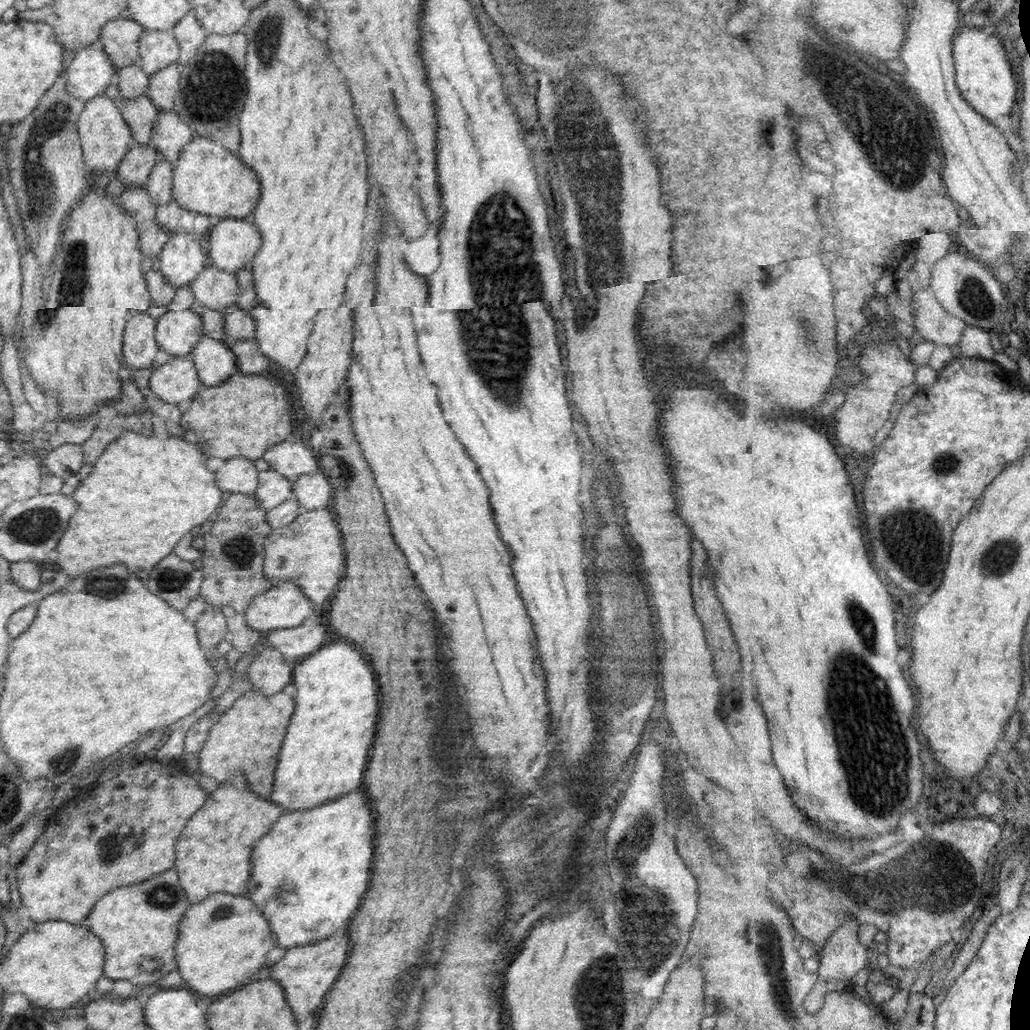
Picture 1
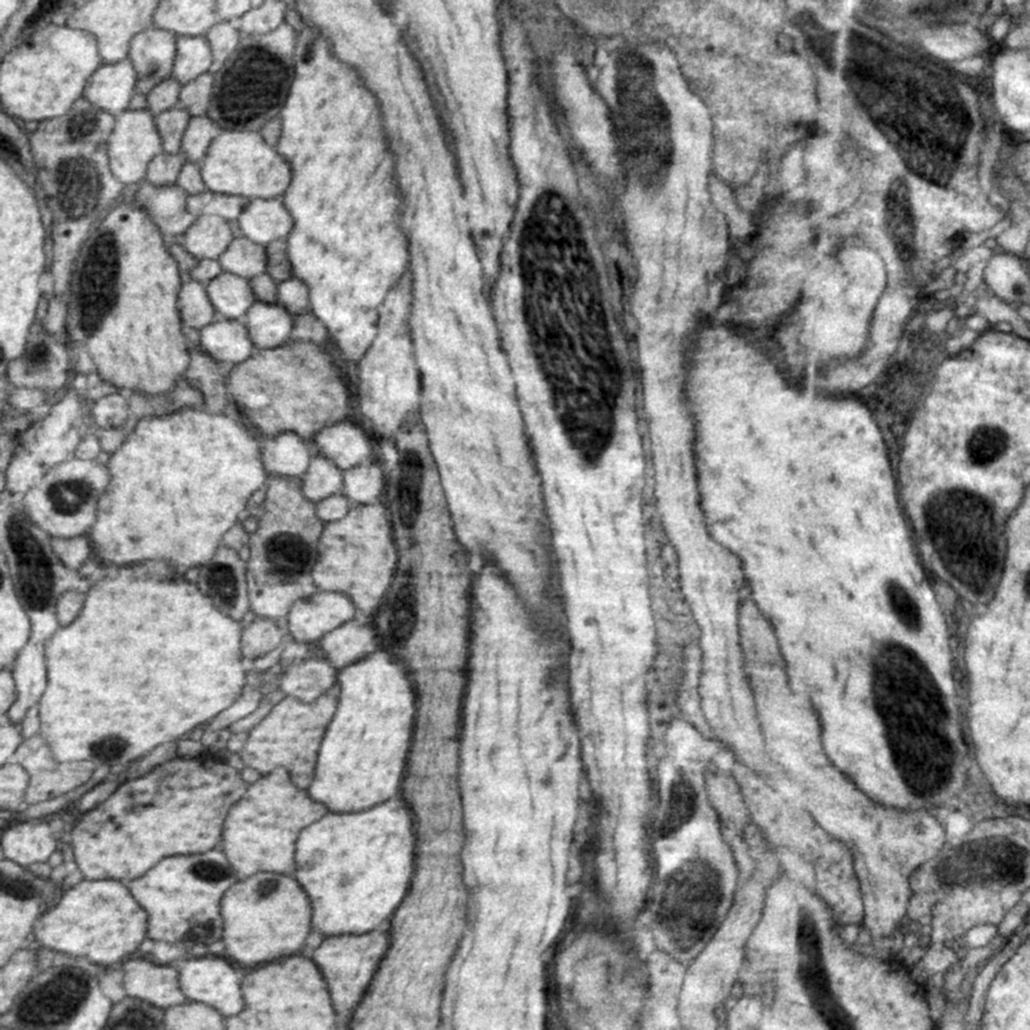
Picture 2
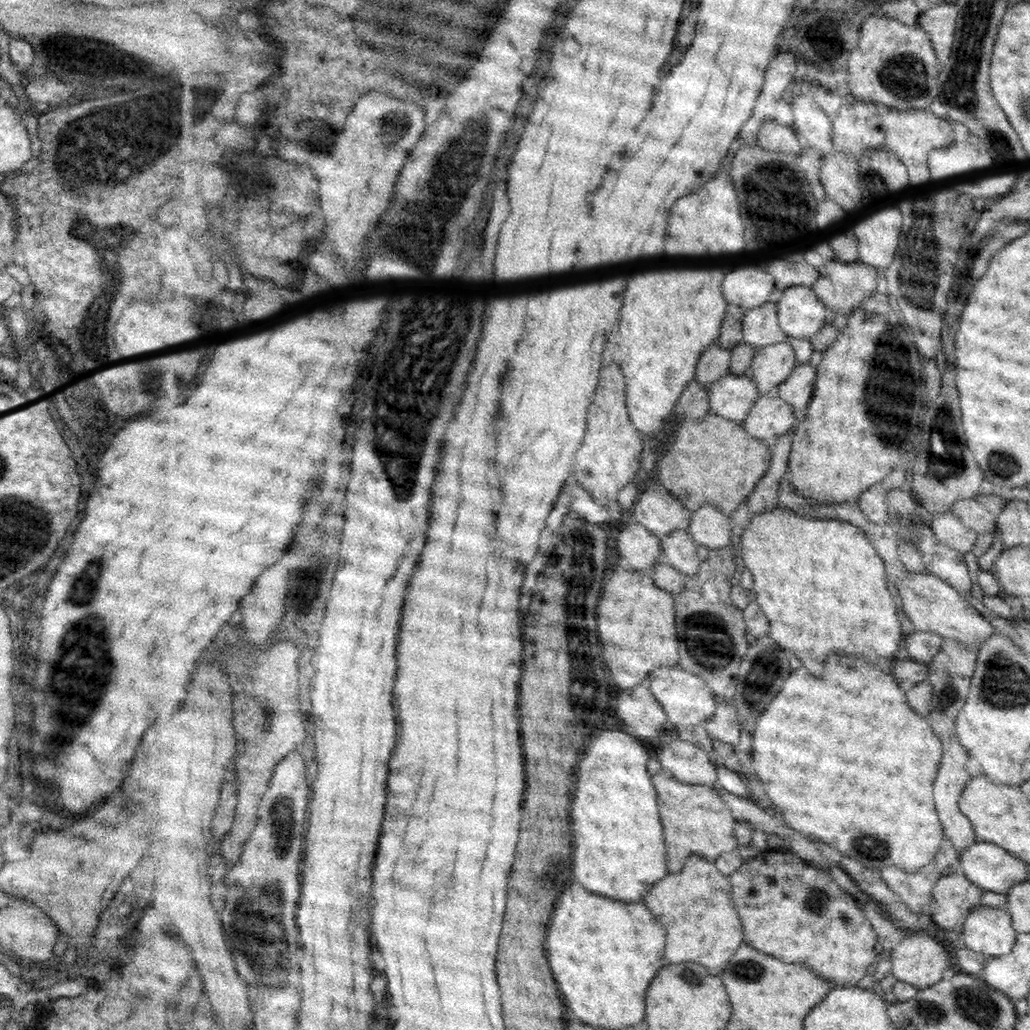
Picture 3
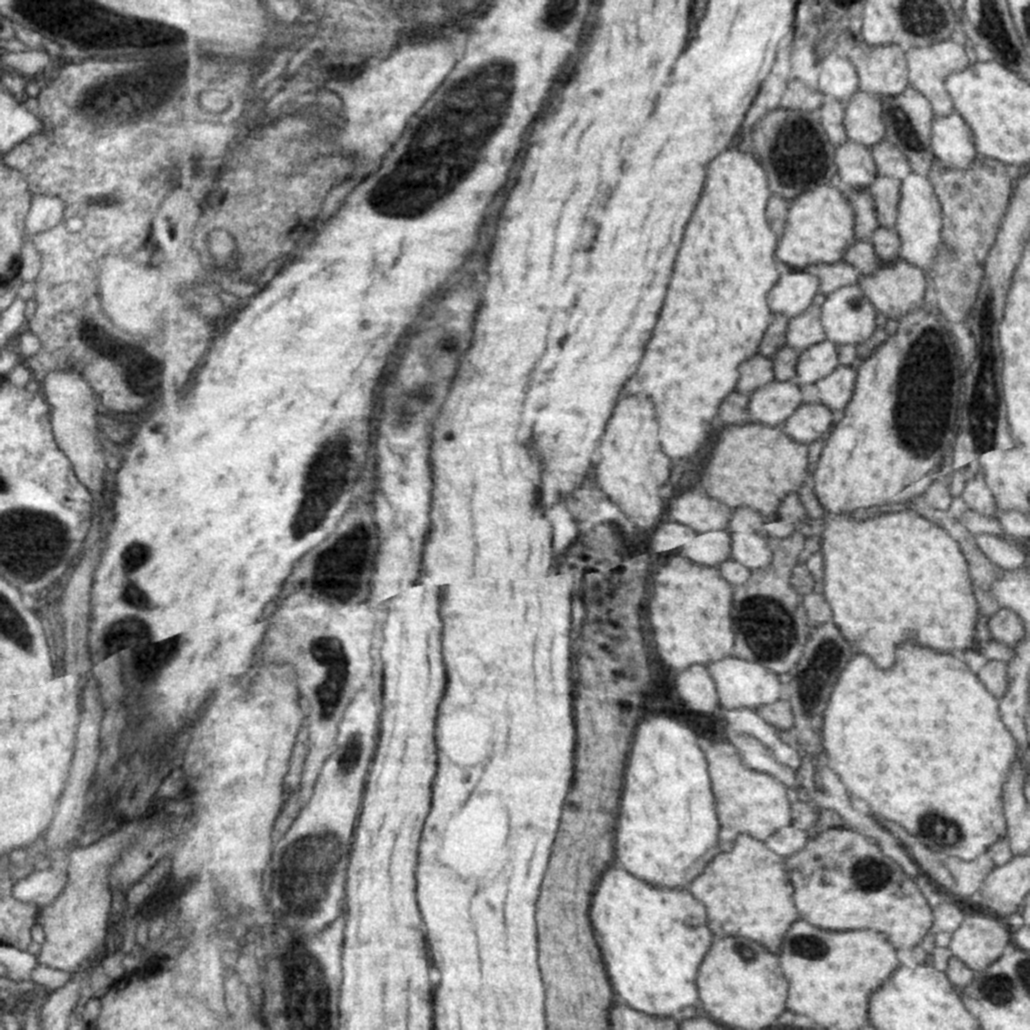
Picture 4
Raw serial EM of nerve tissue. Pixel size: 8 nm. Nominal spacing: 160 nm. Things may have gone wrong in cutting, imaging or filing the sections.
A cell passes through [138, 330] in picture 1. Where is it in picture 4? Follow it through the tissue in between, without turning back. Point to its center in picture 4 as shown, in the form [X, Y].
[837, 392]

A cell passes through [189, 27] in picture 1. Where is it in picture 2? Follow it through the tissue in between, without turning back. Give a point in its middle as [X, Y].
[222, 39]

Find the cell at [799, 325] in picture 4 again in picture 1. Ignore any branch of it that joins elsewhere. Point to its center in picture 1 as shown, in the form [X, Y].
[211, 288]

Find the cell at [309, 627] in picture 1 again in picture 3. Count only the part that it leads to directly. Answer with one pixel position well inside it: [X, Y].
[642, 713]

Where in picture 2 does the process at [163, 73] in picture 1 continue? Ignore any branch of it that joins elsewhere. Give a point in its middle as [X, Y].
[193, 97]

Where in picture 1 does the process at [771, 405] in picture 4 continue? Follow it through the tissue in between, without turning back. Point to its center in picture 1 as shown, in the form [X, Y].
[213, 363]

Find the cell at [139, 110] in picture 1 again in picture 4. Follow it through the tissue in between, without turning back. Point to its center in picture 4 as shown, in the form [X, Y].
[887, 192]

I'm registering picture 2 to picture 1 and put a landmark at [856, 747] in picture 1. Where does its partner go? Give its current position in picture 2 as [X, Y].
[919, 755]

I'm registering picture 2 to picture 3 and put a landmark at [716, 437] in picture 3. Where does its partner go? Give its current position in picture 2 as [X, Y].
[268, 368]

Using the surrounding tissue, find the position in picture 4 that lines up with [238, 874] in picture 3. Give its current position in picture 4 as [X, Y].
[285, 847]

